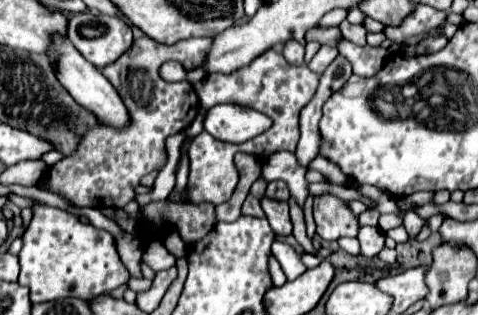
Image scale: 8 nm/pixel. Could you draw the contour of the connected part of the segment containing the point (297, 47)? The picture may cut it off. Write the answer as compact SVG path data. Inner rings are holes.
M290 39L284 43L284 49L282 49L282 55L286 57L288 63L292 65L302 65L302 59L304 59L304 45Z

